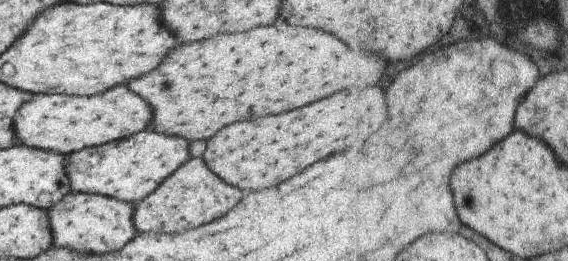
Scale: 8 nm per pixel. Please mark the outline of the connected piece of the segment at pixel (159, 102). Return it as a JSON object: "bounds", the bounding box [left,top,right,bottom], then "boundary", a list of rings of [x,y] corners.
{"bounds":[126,23,388,141],"boundary":[[[274,23],[272,27],[258,27],[258,29],[252,29],[248,33],[238,33],[238,35],[216,35],[212,39],[206,39],[206,41],[200,41],[200,43],[187,43],[182,44],[168,51],[164,63],[154,69],[152,73],[136,79],[136,81],[128,81],[126,85],[130,91],[134,91],[138,97],[141,97],[152,107],[152,121],[150,121],[150,129],[156,131],[156,133],[162,133],[162,135],[168,135],[168,137],[183,137],[191,141],[208,141],[212,135],[216,135],[224,125],[230,125],[234,121],[246,121],[248,117],[264,117],[270,113],[284,113],[284,111],[290,111],[290,109],[296,109],[296,107],[304,107],[304,105],[310,105],[314,101],[320,101],[324,97],[330,97],[332,93],[340,93],[344,89],[364,89],[364,87],[370,87],[370,85],[378,85],[384,75],[386,75],[386,65],[388,61],[386,59],[374,59],[378,55],[366,55],[362,53],[354,53],[354,49],[348,49],[344,43],[338,41],[336,37],[329,33],[324,33],[317,29],[306,29],[305,27],[294,27],[290,23]]]}

